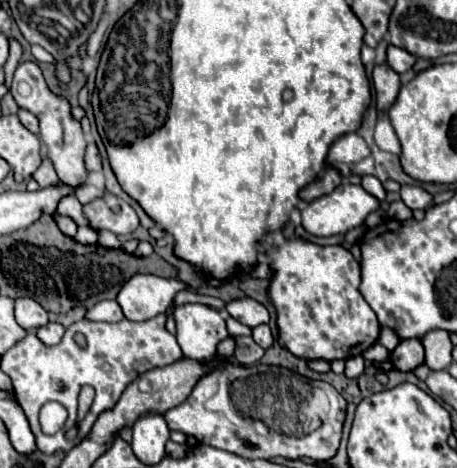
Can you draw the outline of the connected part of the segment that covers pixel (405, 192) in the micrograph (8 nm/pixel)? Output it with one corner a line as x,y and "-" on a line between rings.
401,186
401,198
411,210
427,208
433,204
433,194
429,194
421,186

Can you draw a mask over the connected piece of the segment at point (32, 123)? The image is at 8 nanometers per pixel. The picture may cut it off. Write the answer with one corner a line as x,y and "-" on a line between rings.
19,110
19,120
21,120
21,124
23,124
29,132
39,134
39,124
37,124
37,118
35,118
31,112
27,112
27,110

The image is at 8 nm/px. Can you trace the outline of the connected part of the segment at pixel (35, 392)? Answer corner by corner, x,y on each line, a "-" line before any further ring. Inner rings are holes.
159,314
145,322
131,322
123,318
121,322
115,324
91,322
83,318
65,330
65,336
57,346
45,346
43,342
39,342
35,332
29,332
21,342
17,342
9,352
1,356
1,370
13,382
13,392
17,396
17,402
23,408
33,434
37,436
37,448
41,452
59,452
59,450
67,452
89,434
93,422
103,410
115,406
123,390
137,376
159,366
169,366
177,360
183,360
183,352
175,336
165,330
165,314
-
77,332
85,336
87,340
85,346
79,346
75,342
-
85,384
95,388
95,400
89,414
81,422
77,422
77,396
-
49,400
61,402
69,412
65,426
53,436
43,434
39,426
39,410
-
69,428
77,428
77,438
73,440
65,438
65,432

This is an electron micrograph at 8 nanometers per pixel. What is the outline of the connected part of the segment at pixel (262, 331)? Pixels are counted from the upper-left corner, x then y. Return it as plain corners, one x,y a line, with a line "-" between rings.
259,324
257,328
251,328
251,336
253,336
253,340
261,348
269,348
273,344
273,334
271,334
271,330
269,330
267,324

